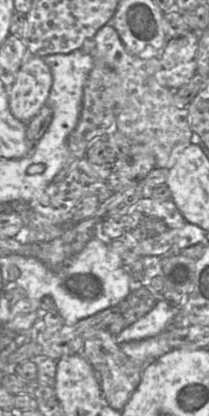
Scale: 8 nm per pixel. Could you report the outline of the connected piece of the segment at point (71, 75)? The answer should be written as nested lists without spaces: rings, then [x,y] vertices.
[[[78,49],[68,54],[49,55],[44,59],[53,77],[47,101],[47,105],[52,109],[52,118],[42,138],[34,146],[29,155],[25,157],[30,158],[32,166],[41,164],[45,167],[46,163],[48,163],[51,172],[56,172],[51,181],[52,183],[67,160],[68,138],[79,121],[84,84],[94,66],[94,60],[92,55],[83,49]]]

